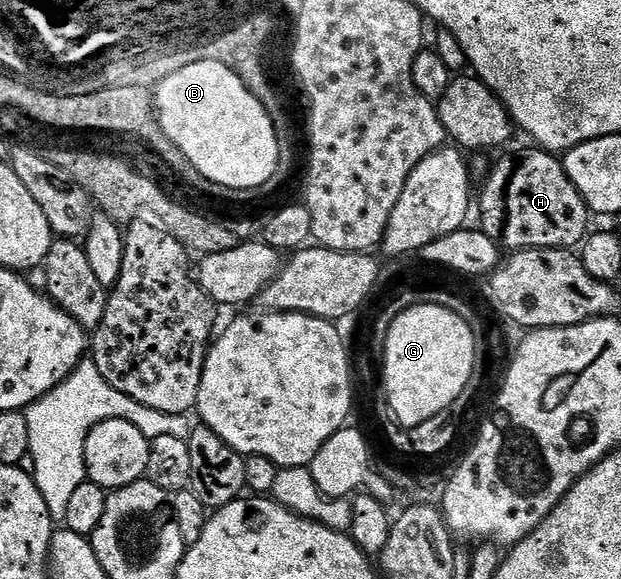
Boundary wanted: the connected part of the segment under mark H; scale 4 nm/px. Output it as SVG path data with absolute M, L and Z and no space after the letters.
M542 148L530 149L507 154L492 168L483 191L477 194L478 225L507 252L578 247L589 233L585 200L556 155Z

